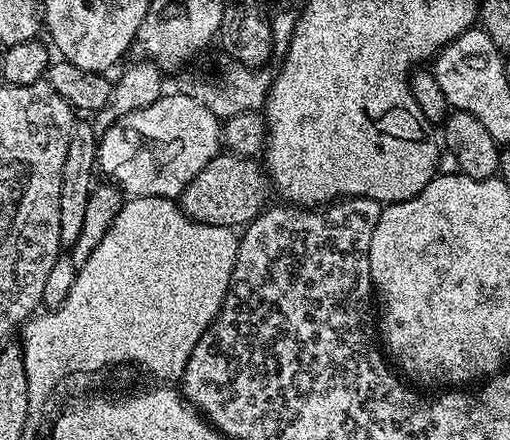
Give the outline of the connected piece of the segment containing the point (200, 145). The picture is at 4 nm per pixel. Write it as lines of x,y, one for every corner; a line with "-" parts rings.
185,93
162,94
151,105
133,110
112,120
97,141
95,163
98,172
107,176
122,192
131,197
178,198
195,177
220,153
223,145
223,125
196,96

